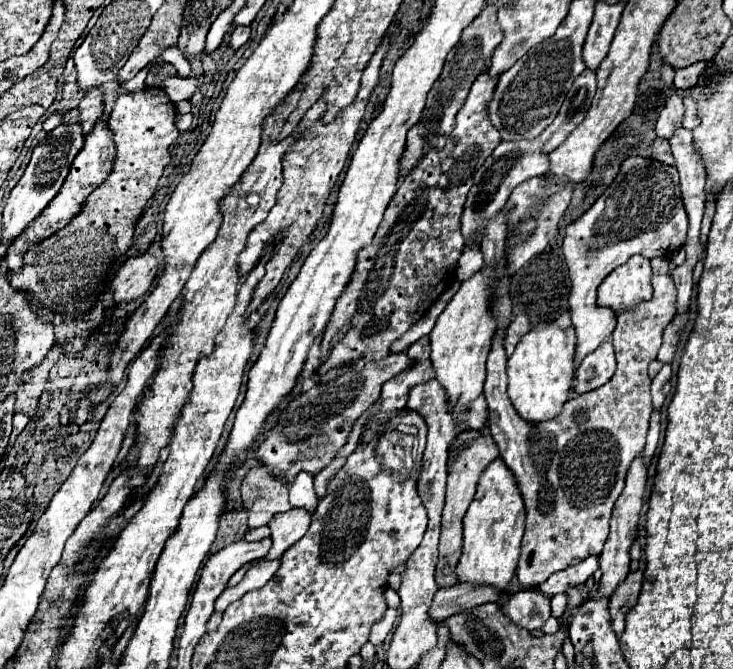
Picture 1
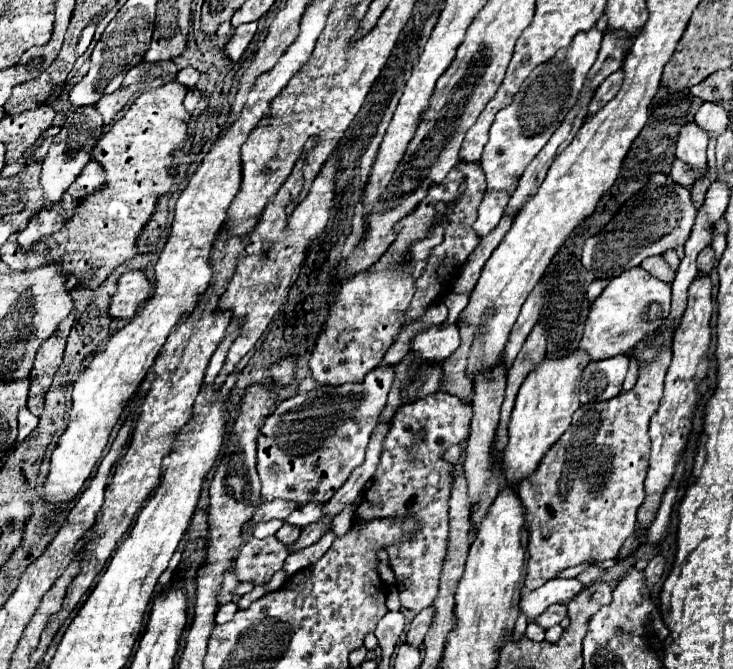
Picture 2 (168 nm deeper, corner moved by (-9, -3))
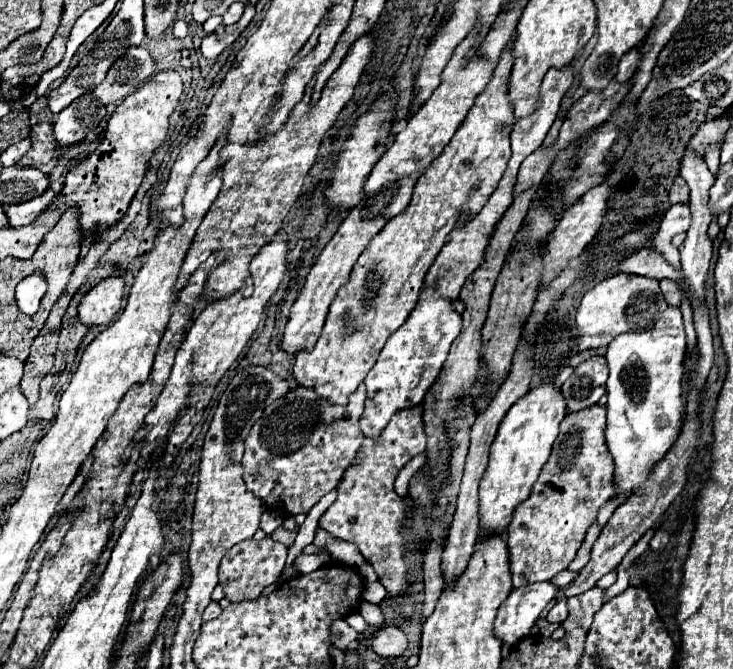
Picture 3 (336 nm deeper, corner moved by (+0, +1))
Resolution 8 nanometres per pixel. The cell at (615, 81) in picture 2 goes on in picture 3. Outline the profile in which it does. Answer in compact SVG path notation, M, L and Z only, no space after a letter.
M631 48L627 52L627 56L623 56L617 64L619 72L615 74L615 82L627 82L633 76L635 68L637 68L637 60L639 60L639 48Z

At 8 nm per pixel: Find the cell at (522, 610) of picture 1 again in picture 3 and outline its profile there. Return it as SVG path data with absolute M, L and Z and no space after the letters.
M557 600L557 604L547 612L547 622L561 624L567 618L567 604L565 600Z

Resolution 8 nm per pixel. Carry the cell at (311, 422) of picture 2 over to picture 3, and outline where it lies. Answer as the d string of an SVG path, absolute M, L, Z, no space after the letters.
M363 384L345 406L319 398L313 388L297 386L269 404L245 440L243 480L247 490L259 496L269 510L279 506L289 516L309 512L319 498L339 484L365 438L359 428L365 398Z

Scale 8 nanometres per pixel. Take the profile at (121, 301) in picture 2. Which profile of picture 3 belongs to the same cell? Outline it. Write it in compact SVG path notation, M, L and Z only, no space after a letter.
M109 276L93 286L79 304L79 320L87 326L111 324L121 310L125 292L123 276Z

